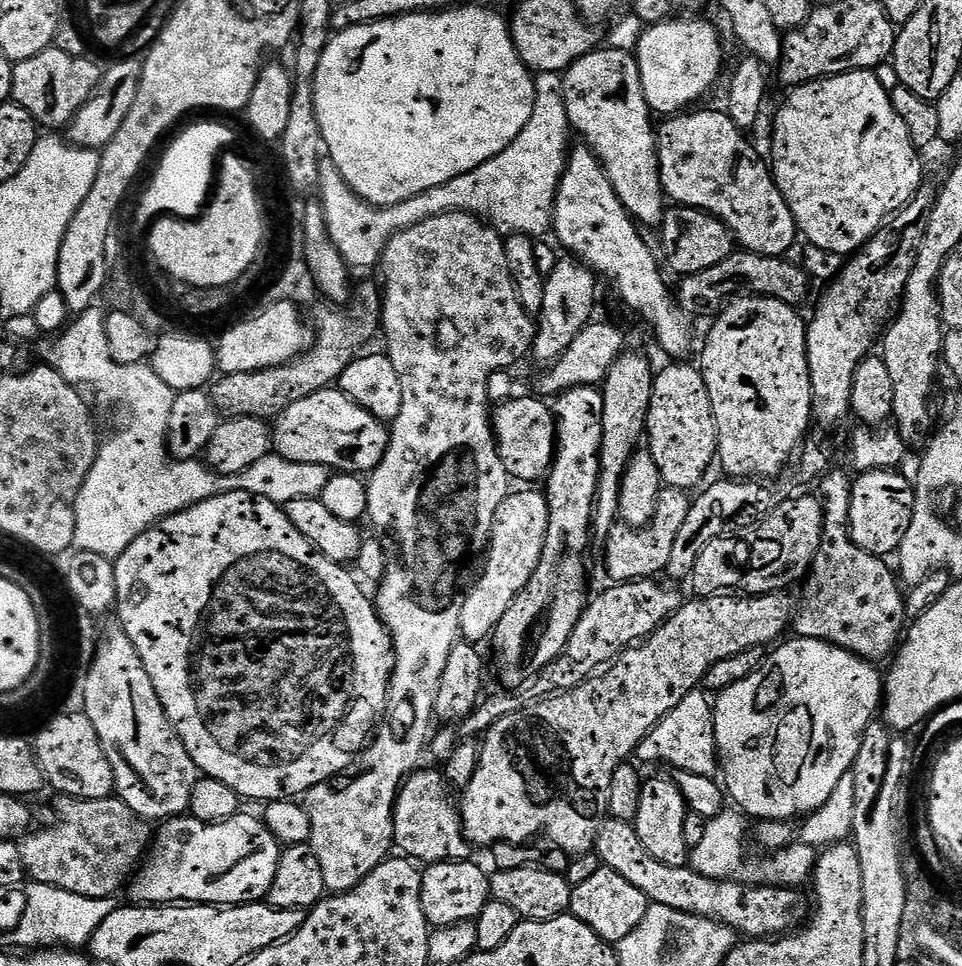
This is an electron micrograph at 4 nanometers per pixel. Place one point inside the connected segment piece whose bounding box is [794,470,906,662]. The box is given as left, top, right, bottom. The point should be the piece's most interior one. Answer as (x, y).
(851, 598)

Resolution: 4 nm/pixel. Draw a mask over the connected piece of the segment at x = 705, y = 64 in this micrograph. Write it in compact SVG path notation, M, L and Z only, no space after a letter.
M677 18L645 27L635 48L634 55L638 62L646 102L653 113L661 112L661 117L668 118L691 109L695 105L692 103L702 99L715 86L716 79L720 76L720 63L724 60L724 52L720 49L720 36L710 21L700 19L704 18Z

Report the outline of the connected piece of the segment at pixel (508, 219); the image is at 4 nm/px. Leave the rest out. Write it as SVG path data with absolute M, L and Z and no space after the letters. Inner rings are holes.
M539 72L534 77L535 98L534 113L530 114L530 121L502 150L502 154L490 158L490 162L482 162L474 170L466 174L458 174L458 178L450 178L450 182L442 182L442 186L434 186L430 190L422 190L414 198L406 198L389 208L377 208L374 204L367 204L363 198L353 190L342 178L338 166L324 158L320 162L320 182L318 185L318 203L324 208L324 217L332 245L342 254L348 263L349 269L373 268L375 269L384 256L388 243L402 230L410 230L410 226L418 226L418 222L426 222L426 218L438 218L438 214L451 212L471 212L473 216L483 218L501 236L513 236L522 233L534 240L543 239L551 231L553 206L556 204L557 190L567 168L567 157L570 150L568 140L572 135L572 127L566 114L564 105L564 77L558 72Z

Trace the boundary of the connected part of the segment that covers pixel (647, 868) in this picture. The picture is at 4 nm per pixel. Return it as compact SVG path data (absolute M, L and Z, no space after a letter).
M605 820L598 830L594 852L600 855L599 863L603 867L614 870L614 874L622 874L626 882L638 886L638 890L642 890L653 905L717 920L744 938L766 940L786 936L803 928L810 919L810 896L807 891L804 893L796 886L777 886L767 882L747 888L739 884L741 881L736 878L711 880L691 866L666 866L666 862L658 862L658 858L646 850L642 838L638 838L635 823L627 820Z

